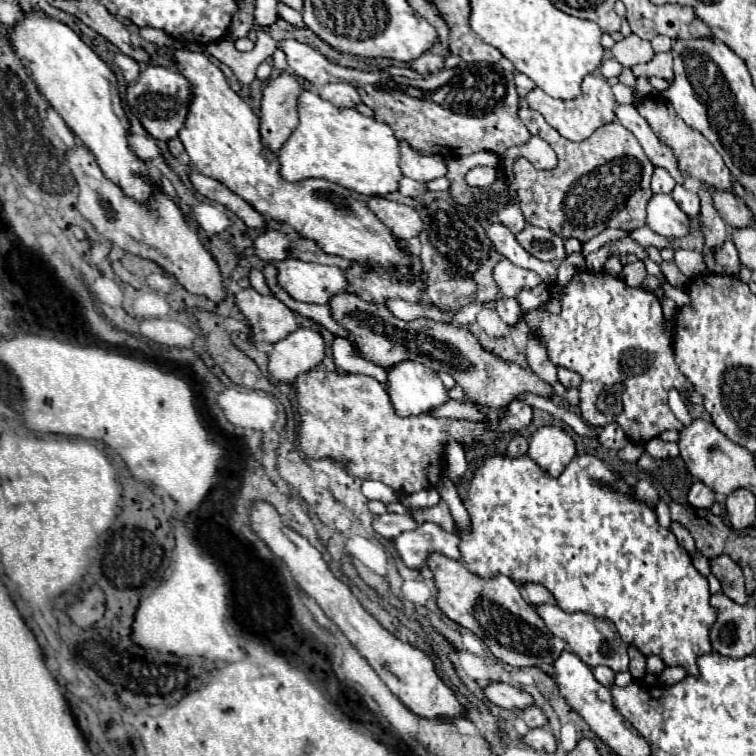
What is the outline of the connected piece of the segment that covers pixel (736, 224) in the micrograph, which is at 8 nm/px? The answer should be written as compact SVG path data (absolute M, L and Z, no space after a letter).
M711 191L711 195L713 195L713 203L717 211L721 213L723 221L729 223L733 229L741 229L741 225L749 225L749 227L755 225L753 213L749 211L743 199L727 191Z

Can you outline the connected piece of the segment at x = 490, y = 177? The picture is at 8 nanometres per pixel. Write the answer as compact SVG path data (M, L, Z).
M475 167L467 173L465 181L473 187L487 187L497 179L497 171L495 167Z

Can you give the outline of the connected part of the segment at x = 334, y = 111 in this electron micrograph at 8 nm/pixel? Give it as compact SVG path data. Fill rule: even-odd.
M303 91L299 95L299 125L291 133L291 137L283 143L277 157L281 163L281 177L285 181L303 181L309 177L315 179L327 179L331 183L337 183L349 191L367 195L367 197L385 197L389 193L395 193L399 189L399 181L403 179L401 167L399 167L399 143L383 121L377 121L373 117L365 117L357 113L355 109L339 109L329 101L323 101L315 91Z

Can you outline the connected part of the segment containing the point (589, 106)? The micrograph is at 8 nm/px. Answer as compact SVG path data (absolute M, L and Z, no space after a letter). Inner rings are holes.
M591 73L583 79L583 97L579 97L579 99L561 101L561 99L553 99L553 97L545 95L541 89L533 89L527 95L527 103L529 103L531 109L539 111L545 117L545 121L551 127L555 127L569 141L585 141L601 125L607 125L607 123L615 121L615 107L617 107L617 101L613 97L613 91L611 91L609 83L599 73Z

